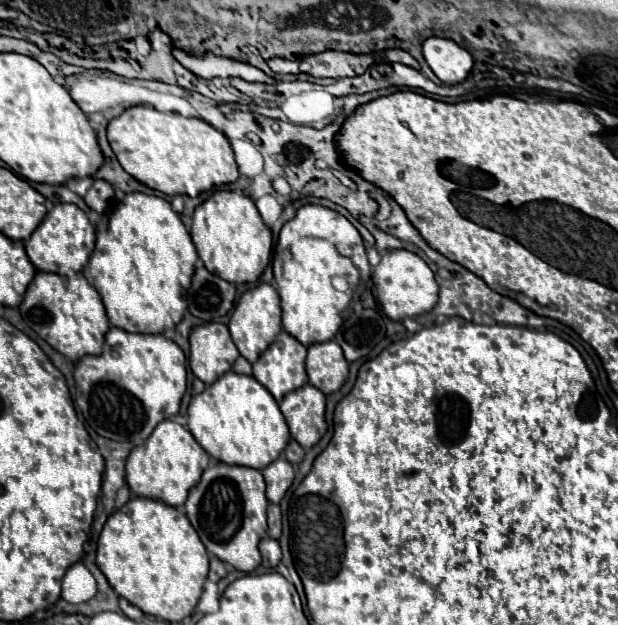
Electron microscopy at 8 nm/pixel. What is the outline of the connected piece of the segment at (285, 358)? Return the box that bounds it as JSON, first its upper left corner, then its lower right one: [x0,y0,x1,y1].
[253,330,307,402]

